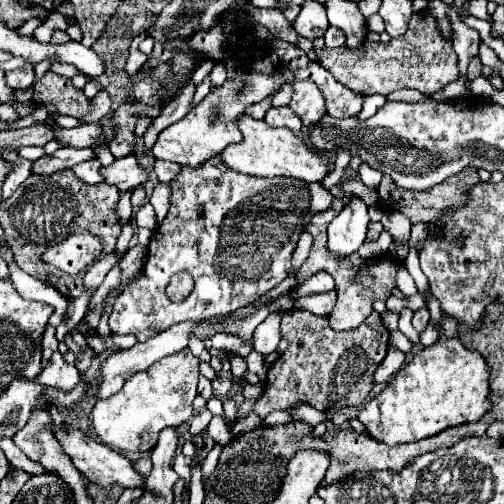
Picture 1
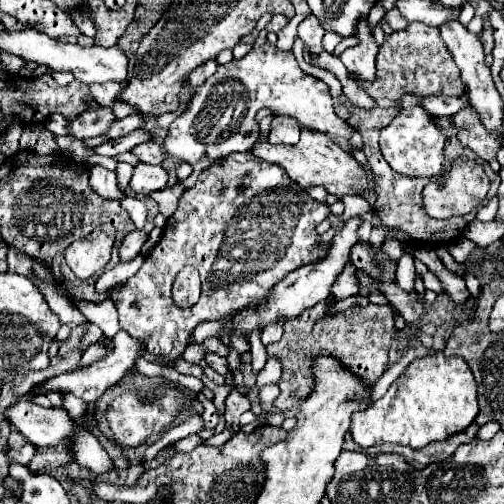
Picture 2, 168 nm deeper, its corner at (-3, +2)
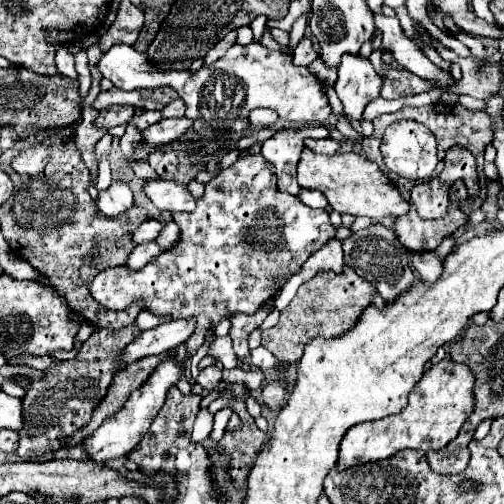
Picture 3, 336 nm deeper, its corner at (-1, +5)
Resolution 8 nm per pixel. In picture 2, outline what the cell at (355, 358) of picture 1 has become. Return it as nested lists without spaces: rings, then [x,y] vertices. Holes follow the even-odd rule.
[[[327,303],[313,305],[313,309],[305,309],[301,317],[295,317],[293,321],[287,321],[283,325],[283,339],[275,345],[267,347],[267,353],[271,351],[281,359],[283,363],[283,375],[279,379],[281,395],[275,399],[275,409],[289,411],[299,401],[305,401],[309,393],[315,389],[315,377],[313,377],[313,361],[317,361],[319,355],[329,355],[341,365],[357,375],[367,387],[375,385],[375,381],[385,373],[387,361],[389,361],[389,349],[395,337],[395,323],[393,323],[393,309],[391,305],[373,305],[361,309],[347,309],[339,313],[337,317],[325,317]]]

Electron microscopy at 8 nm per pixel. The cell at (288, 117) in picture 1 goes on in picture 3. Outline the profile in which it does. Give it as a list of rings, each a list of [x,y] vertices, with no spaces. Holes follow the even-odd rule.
[[[318,125],[316,127],[305,128],[305,130],[279,130],[273,138],[269,138],[261,146],[261,156],[271,162],[275,168],[277,176],[277,188],[287,194],[297,194],[299,184],[297,184],[297,162],[303,152],[303,140],[318,134],[318,139],[329,137],[326,127]]]

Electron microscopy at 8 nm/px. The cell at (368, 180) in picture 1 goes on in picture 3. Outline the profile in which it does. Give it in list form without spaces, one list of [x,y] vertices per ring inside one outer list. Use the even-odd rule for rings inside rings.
[[[343,116],[335,122],[335,128],[341,132],[341,136],[343,136],[343,138],[349,138],[349,140],[361,140],[361,136],[353,130],[353,126],[349,124],[349,120],[347,120],[347,118],[343,118]]]

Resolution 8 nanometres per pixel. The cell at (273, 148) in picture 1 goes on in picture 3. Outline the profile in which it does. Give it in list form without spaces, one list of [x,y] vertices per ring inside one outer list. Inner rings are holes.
[[[305,148],[299,160],[297,178],[299,186],[323,192],[333,210],[351,216],[367,216],[371,218],[373,224],[389,218],[399,218],[409,210],[409,202],[403,200],[393,180],[389,180],[375,162],[359,154],[325,156],[325,154],[313,154],[309,148]]]

